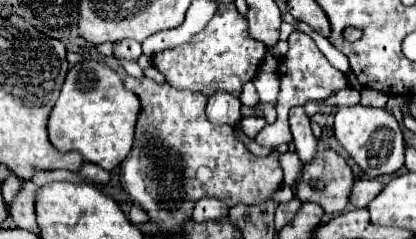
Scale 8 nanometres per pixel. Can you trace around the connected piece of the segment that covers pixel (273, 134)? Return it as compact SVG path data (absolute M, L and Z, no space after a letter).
M294 31L290 37L288 37L288 53L284 55L282 59L282 65L278 67L278 75L280 75L280 81L282 81L282 87L280 87L280 93L278 93L278 103L276 103L277 119L272 125L266 125L260 135L256 137L256 143L262 145L262 147L268 147L268 149L274 149L276 145L280 143L290 143L292 141L292 135L290 135L290 127L288 122L288 111L296 105L306 105L308 101L326 101L328 97L332 97L334 93L338 93L340 89L346 89L348 87L348 79L342 71L334 69L328 59L320 53L320 49L316 47L314 39L300 33L300 31Z

